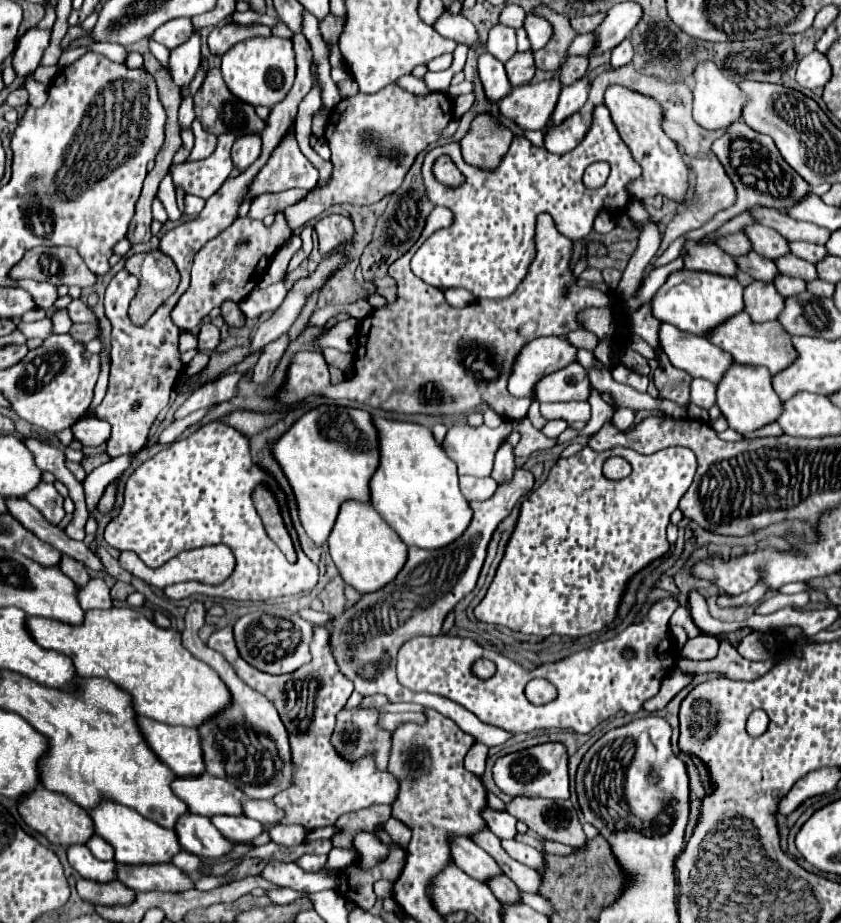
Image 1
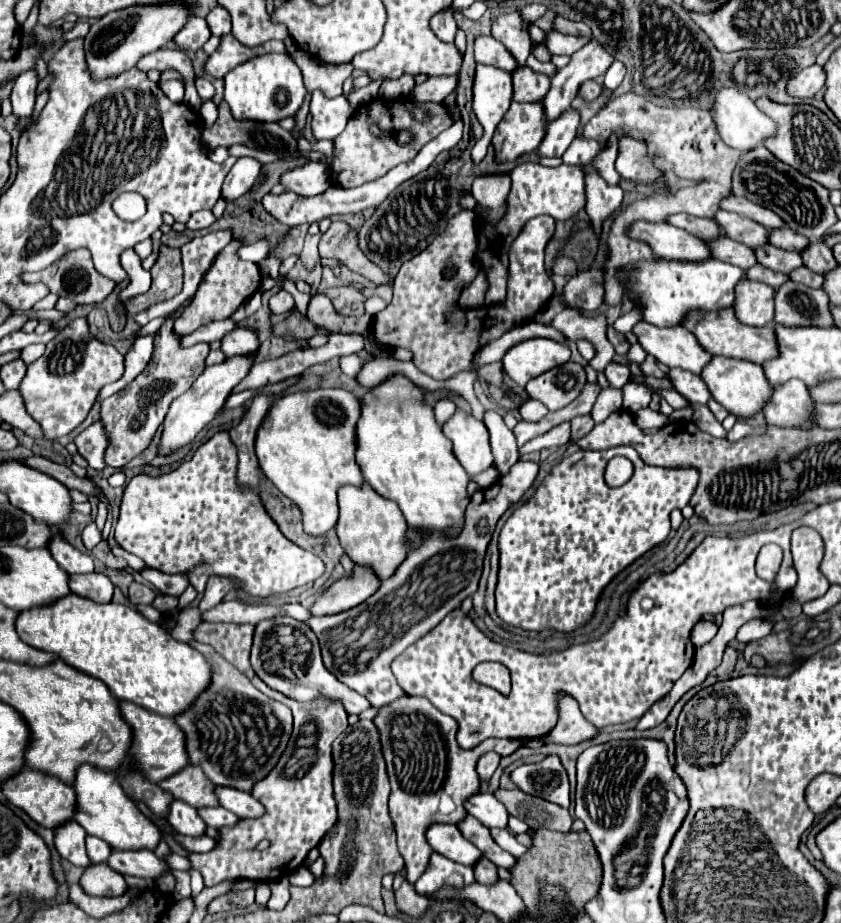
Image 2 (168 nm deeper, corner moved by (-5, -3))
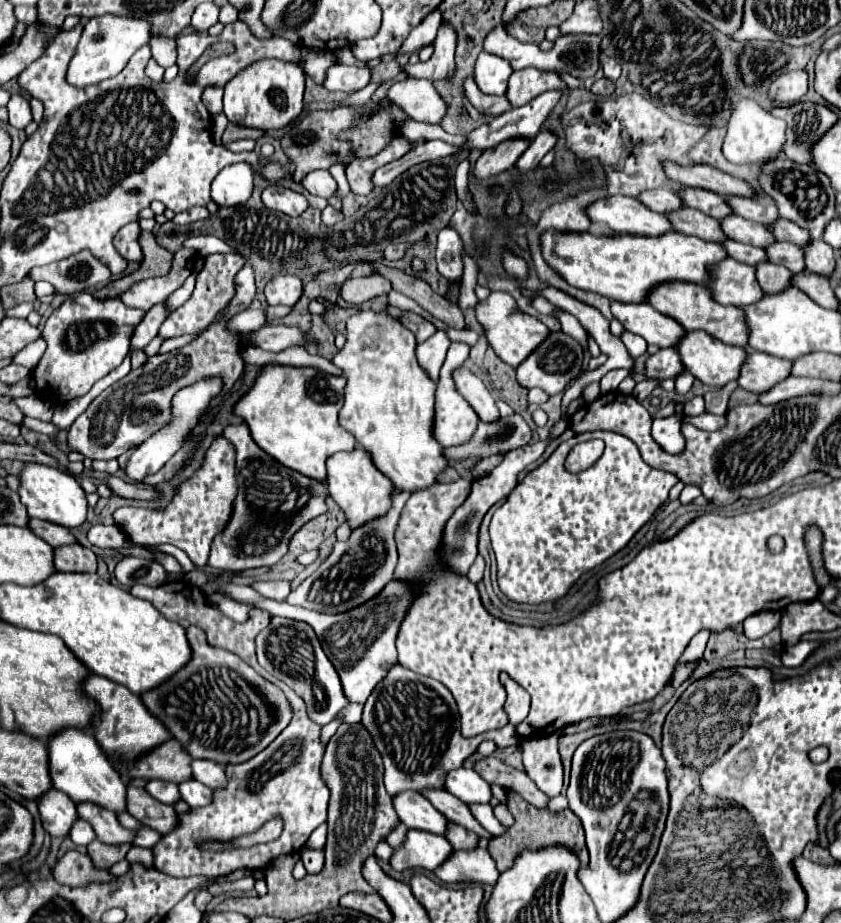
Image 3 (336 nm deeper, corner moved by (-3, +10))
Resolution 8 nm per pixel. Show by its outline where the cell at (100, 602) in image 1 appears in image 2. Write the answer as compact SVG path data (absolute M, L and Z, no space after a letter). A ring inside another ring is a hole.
M88 572L88 574L74 574L68 580L68 586L74 594L90 598L94 602L110 602L114 584L110 582L108 576L98 574L98 572Z

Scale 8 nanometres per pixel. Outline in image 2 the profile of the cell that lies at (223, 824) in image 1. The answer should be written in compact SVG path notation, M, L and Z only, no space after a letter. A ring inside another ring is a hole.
M216 806L216 808L200 808L198 814L200 814L200 818L202 818L208 826L214 826L214 828L234 826L234 824L238 822L236 814L228 812L228 810L222 808L222 806Z

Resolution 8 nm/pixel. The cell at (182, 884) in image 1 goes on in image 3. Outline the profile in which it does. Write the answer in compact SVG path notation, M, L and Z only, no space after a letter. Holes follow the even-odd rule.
M86 803L86 807L78 807L78 815L94 827L102 843L108 843L108 845L122 845L122 843L132 845L134 843L136 831L122 827L116 815L110 815L108 811L98 811L98 807L90 807L90 803Z

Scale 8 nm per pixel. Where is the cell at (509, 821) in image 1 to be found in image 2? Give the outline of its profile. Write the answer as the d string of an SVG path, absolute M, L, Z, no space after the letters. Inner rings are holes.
M478 792L464 800L464 808L468 814L478 818L486 828L506 828L508 826L508 812L506 808L494 798L490 792Z

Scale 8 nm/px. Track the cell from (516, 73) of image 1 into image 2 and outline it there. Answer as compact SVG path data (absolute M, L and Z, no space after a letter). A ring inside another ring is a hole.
M522 66L516 72L512 72L512 80L516 102L542 102L550 88L550 78L534 72L528 66Z

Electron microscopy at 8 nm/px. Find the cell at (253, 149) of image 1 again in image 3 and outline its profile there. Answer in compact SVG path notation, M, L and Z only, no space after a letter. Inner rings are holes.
M250 163L226 165L212 181L212 201L218 205L238 205L246 203L252 195L252 175Z

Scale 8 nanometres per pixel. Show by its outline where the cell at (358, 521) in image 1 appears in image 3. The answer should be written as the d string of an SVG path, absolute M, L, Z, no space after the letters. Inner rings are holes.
M356 447L352 453L338 453L328 459L328 493L330 497L340 505L340 509L346 513L346 523L350 529L358 529L366 525L368 521L380 519L390 511L394 485L386 475L382 475L374 463L370 463L370 457L366 457L366 451L360 451Z

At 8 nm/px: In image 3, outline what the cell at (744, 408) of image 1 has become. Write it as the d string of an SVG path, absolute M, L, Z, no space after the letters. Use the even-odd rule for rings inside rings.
M690 331L678 343L678 353L686 371L710 387L722 387L736 381L742 369L742 361L748 353L742 347L726 345L704 331Z

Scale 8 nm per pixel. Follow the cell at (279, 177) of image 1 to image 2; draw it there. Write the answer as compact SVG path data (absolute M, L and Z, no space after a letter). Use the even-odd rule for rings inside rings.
M308 162L300 168L294 168L290 172L286 172L282 176L282 184L300 194L300 196L318 196L322 192L326 192L332 186L332 178L330 178L330 168L326 164L314 164Z

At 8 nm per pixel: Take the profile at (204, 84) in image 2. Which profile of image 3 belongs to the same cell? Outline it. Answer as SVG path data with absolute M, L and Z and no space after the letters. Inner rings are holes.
M206 87L202 91L202 103L214 115L222 111L222 87Z

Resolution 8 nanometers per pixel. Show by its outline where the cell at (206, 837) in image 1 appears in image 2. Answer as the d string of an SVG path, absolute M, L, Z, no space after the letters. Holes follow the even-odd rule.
M172 800L168 810L168 822L186 836L202 836L206 830L204 820L200 820L196 808L184 804L182 800Z

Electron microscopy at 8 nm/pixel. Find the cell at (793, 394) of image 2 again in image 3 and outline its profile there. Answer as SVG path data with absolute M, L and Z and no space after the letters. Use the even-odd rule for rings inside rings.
M746 347L746 351L748 351L748 359L738 377L738 385L742 389L762 395L790 375L790 369L792 369L790 361L774 359L770 355L750 351L750 347Z

